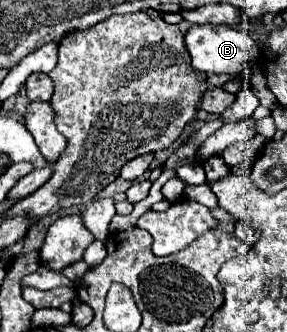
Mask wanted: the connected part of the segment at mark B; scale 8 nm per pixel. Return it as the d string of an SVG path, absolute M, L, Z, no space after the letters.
M193 25L185 35L185 47L191 55L191 67L207 75L241 73L247 63L257 61L257 57L261 55L255 41L247 33L231 29L227 25Z

